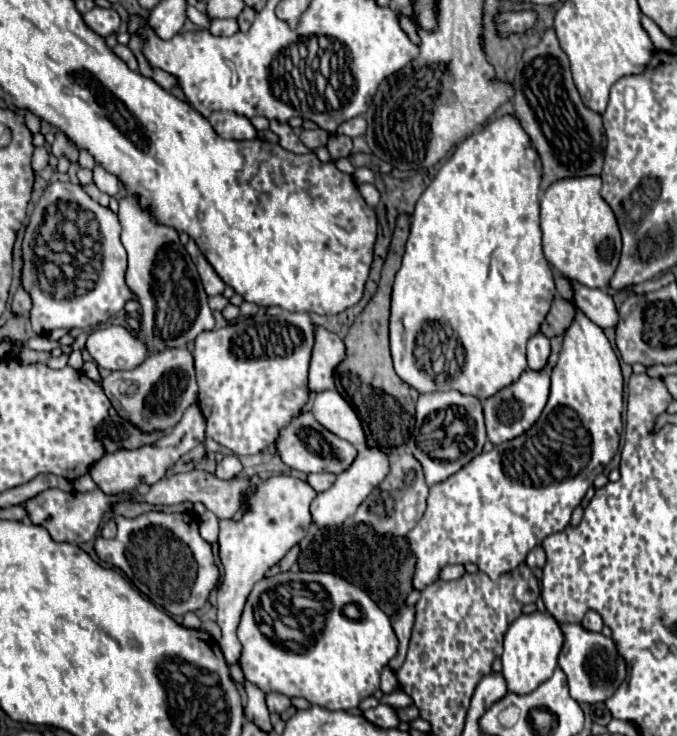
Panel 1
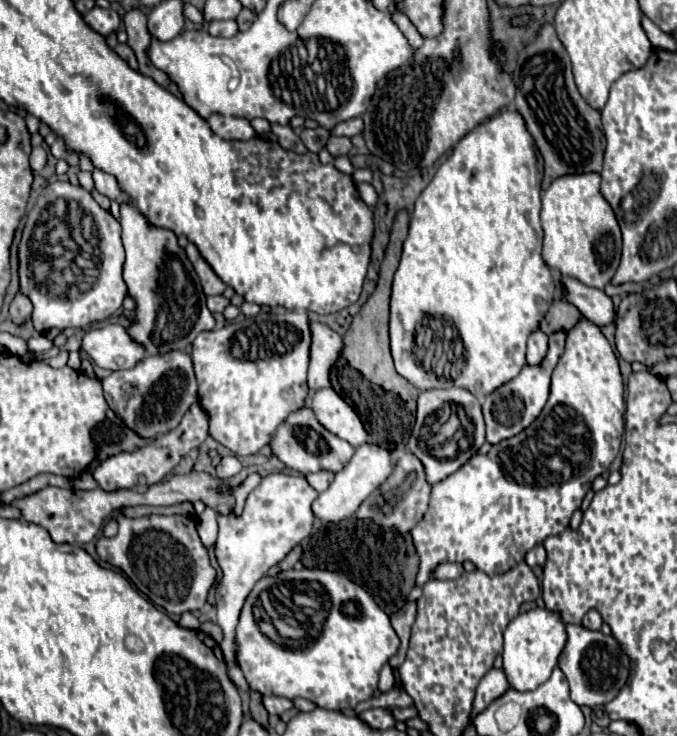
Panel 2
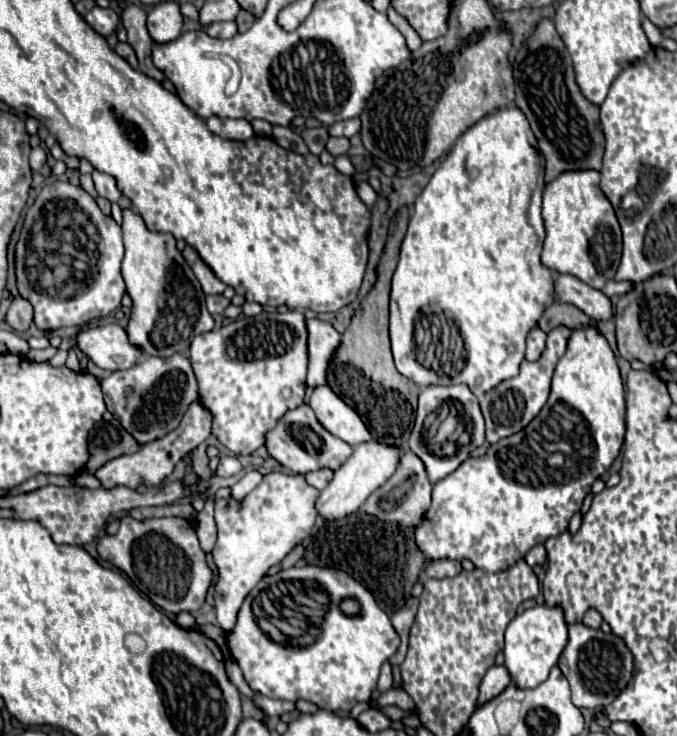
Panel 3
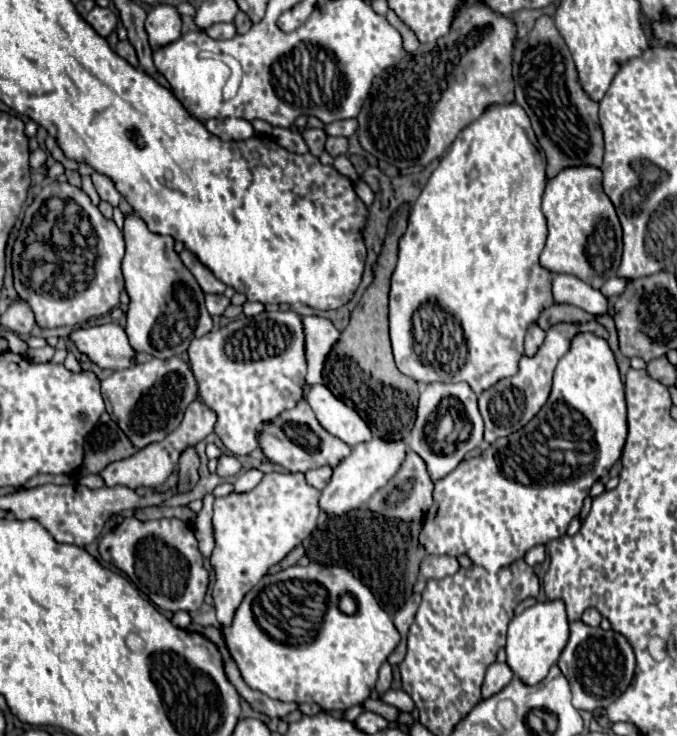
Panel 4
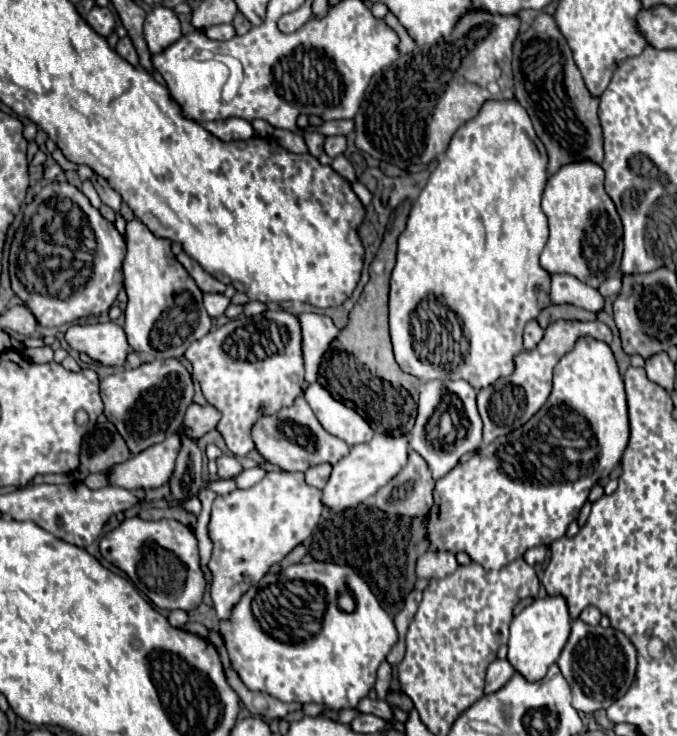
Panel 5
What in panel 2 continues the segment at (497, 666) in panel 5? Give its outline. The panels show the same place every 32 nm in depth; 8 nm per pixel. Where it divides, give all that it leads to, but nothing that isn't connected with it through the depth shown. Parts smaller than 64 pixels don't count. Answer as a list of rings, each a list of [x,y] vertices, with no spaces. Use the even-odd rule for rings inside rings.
[[[492,668],[478,684],[472,716],[484,710],[492,700],[502,696],[506,690],[508,690],[508,678],[504,676],[504,668]]]

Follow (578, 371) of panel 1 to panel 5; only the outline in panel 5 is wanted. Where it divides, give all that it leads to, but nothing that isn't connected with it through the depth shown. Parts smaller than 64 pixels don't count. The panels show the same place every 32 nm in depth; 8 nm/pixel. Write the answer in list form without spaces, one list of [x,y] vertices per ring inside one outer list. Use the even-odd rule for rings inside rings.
[[[580,338],[576,342],[574,350],[568,352],[566,356],[562,356],[562,360],[556,364],[556,368],[554,368],[554,388],[552,388],[552,394],[548,396],[546,404],[522,428],[518,428],[516,432],[510,432],[508,436],[496,438],[492,444],[480,448],[470,460],[458,464],[444,478],[436,480],[434,506],[430,508],[430,514],[428,514],[428,518],[430,518],[428,520],[428,538],[432,542],[432,548],[436,548],[436,550],[450,550],[454,554],[456,552],[466,552],[480,566],[484,566],[488,570],[500,570],[502,566],[506,566],[512,560],[520,558],[528,548],[550,546],[554,540],[562,538],[566,534],[566,528],[578,518],[580,508],[588,500],[588,492],[592,490],[594,482],[598,484],[600,478],[610,476],[610,472],[620,464],[626,446],[628,446],[628,402],[624,400],[624,382],[622,382],[622,376],[618,372],[614,354],[612,354],[610,346],[600,342],[600,340]]]

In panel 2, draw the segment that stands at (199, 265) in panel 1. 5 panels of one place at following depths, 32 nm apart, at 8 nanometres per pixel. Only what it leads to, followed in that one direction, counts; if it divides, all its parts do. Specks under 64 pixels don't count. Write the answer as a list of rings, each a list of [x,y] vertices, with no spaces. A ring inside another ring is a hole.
[[[188,244],[188,246],[186,246],[186,256],[188,256],[188,260],[192,260],[192,266],[194,266],[194,270],[196,270],[198,278],[200,278],[200,284],[202,284],[204,292],[206,292],[208,296],[210,296],[210,294],[222,294],[224,288],[226,288],[226,284],[214,274],[214,270],[212,270],[212,268],[208,266],[208,262],[200,256],[200,252],[196,250],[194,244]]]

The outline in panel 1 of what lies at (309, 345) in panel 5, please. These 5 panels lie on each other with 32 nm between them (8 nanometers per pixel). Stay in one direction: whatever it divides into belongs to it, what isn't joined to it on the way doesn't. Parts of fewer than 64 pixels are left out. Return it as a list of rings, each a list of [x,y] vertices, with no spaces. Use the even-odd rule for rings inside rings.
[[[316,326],[316,340],[314,340],[314,350],[312,350],[312,362],[310,362],[310,390],[320,392],[320,390],[332,390],[334,388],[334,368],[338,362],[344,360],[344,342],[338,334],[326,330],[324,326]]]

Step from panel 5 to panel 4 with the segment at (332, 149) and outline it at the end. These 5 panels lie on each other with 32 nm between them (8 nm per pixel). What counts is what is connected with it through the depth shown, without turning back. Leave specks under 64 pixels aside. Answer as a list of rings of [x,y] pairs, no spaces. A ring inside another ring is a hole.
[[[328,138],[326,140],[326,152],[332,156],[332,158],[336,158],[336,156],[340,156],[340,154],[344,154],[348,150],[348,140],[346,138]]]

